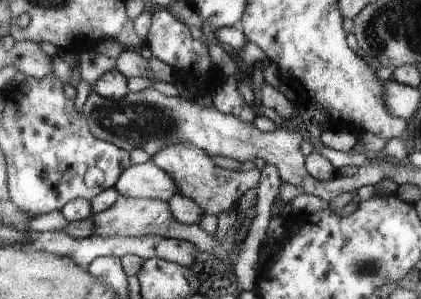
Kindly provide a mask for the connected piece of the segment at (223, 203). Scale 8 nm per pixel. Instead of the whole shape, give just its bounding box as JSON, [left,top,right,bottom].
[151,142,260,215]

